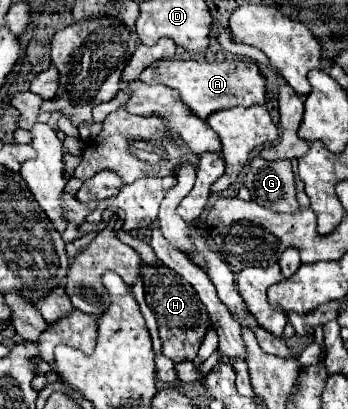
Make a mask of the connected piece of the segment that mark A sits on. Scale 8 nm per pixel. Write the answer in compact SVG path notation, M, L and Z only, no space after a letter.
M161 60L151 64L139 78L147 84L165 84L175 88L181 94L181 100L205 120L213 112L229 110L235 106L255 106L265 104L265 76L259 72L257 64L243 60L225 60L225 62L197 62L197 60Z

